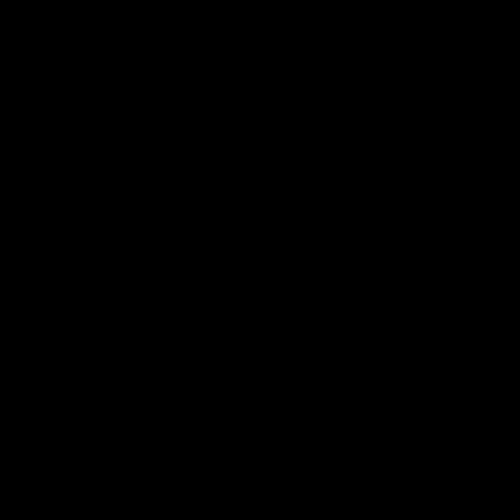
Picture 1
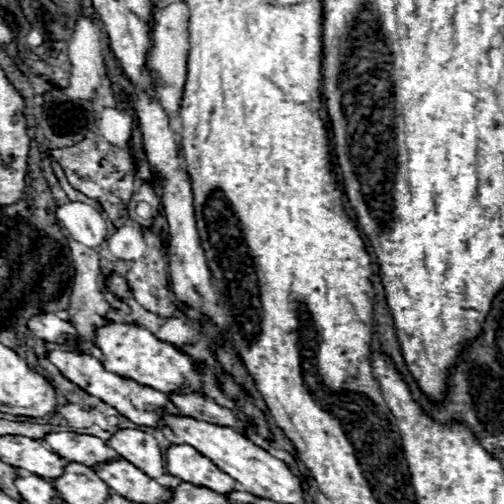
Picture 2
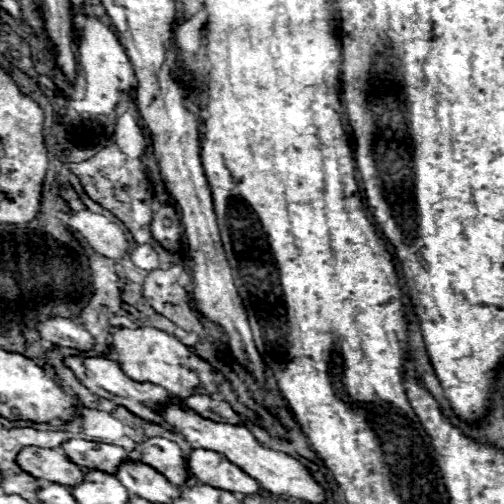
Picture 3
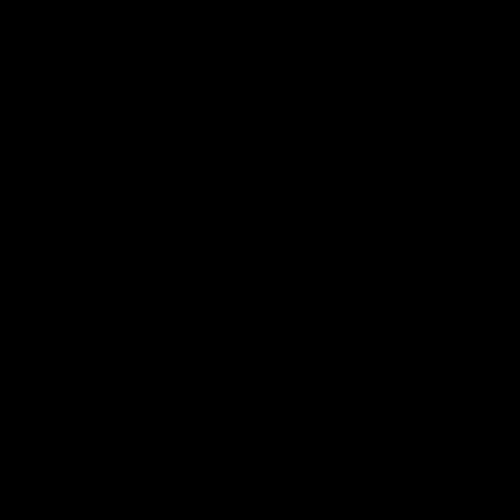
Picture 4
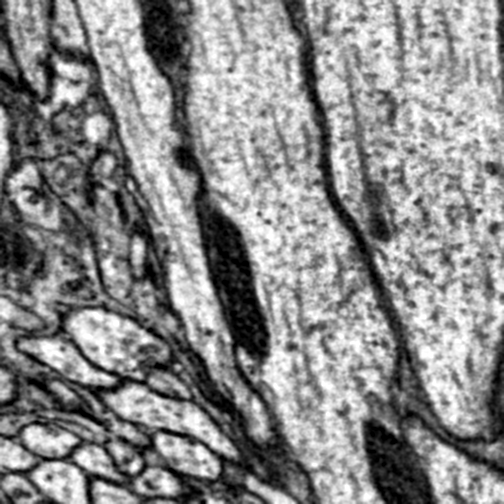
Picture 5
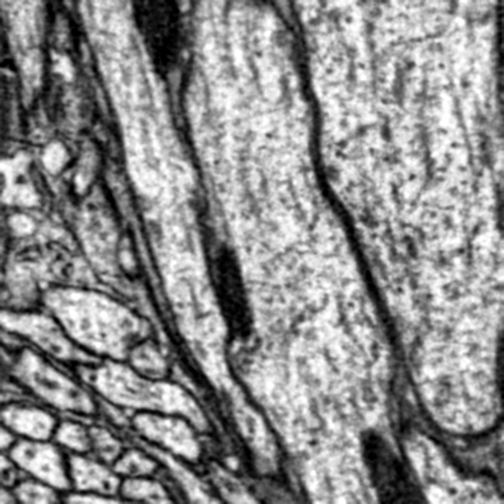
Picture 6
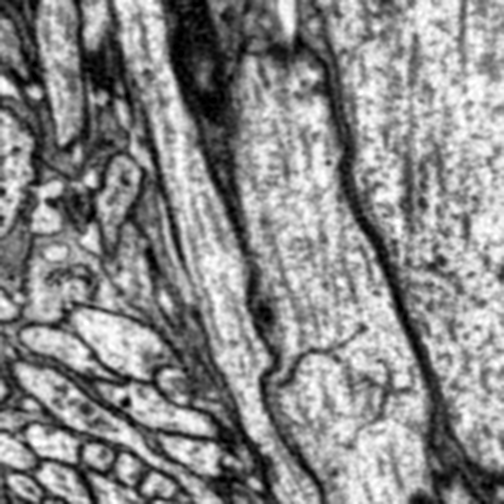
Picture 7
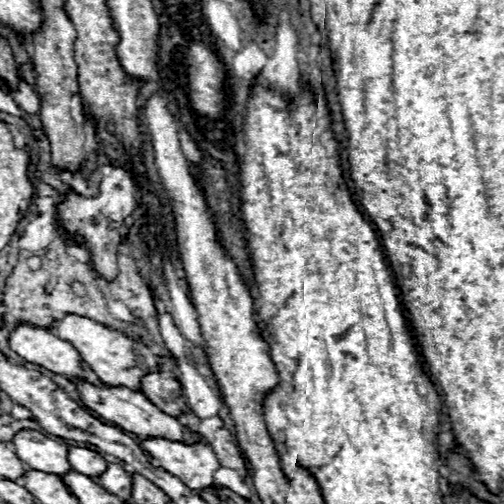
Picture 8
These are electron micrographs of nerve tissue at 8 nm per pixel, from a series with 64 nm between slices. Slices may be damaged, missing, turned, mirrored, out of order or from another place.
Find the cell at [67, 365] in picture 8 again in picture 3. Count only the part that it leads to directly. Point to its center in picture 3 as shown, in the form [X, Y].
[102, 377]

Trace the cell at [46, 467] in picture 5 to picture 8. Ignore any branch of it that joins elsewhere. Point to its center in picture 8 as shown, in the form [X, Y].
[49, 489]

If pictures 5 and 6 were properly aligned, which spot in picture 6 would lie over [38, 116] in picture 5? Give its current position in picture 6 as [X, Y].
[32, 97]

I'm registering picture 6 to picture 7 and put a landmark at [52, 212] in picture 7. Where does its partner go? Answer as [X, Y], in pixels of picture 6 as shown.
[17, 187]

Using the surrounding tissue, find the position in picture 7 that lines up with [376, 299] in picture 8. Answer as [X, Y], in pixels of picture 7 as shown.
[374, 311]

